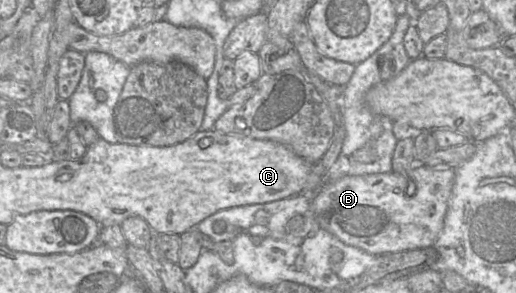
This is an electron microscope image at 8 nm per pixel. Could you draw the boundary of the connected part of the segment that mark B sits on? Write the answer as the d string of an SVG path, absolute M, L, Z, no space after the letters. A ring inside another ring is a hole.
M415 164L410 170L406 172L406 174L389 172L389 173L377 173L377 174L368 174L368 175L361 175L361 176L345 176L334 182L322 186L312 200L312 209L315 218L322 229L333 234L346 245L357 247L372 255L379 256L386 253L397 253L397 252L413 250L413 249L429 248L429 247L433 247L433 245L435 244L437 238L439 237L443 229L444 218L448 209L449 199L451 196L454 181L455 181L455 169L431 168L424 164ZM409 180L411 180L416 187L415 193L413 195L407 195L406 193L406 190L409 185Z

